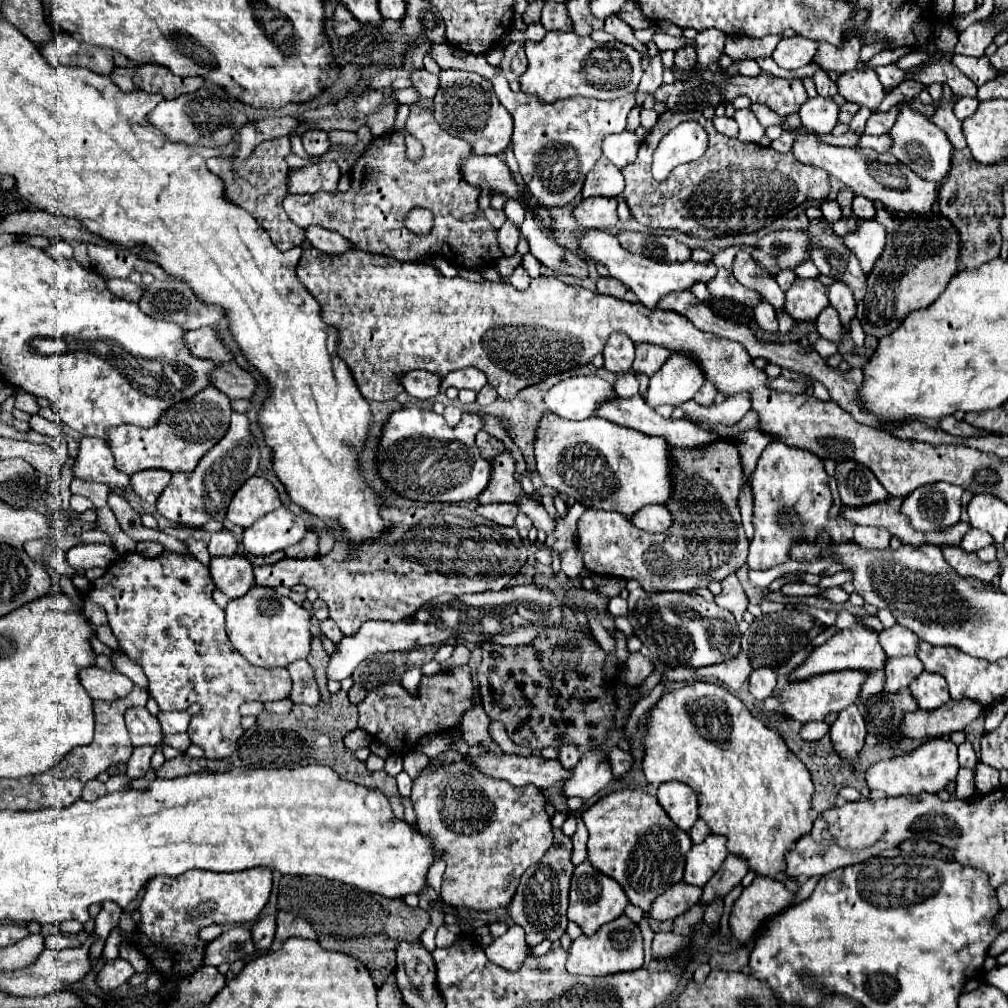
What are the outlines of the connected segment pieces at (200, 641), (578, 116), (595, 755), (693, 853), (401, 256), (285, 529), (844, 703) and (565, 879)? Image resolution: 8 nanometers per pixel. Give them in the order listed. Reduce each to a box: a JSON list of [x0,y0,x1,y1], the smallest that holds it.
[[82,551,292,759],[488,75,636,207],[562,751,612,801],[684,835,728,887],[284,105,504,269],[240,507,306,557],[778,669,868,725],[506,829,574,947]]

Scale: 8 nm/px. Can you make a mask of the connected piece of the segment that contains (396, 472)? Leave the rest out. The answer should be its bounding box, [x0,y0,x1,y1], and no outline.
[380,409,492,501]

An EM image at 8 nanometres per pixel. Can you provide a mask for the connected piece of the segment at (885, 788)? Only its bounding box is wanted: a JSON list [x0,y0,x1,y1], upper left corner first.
[866,739,960,797]

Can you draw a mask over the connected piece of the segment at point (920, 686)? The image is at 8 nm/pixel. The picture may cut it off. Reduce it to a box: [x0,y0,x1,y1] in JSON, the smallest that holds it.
[910,671,950,711]

